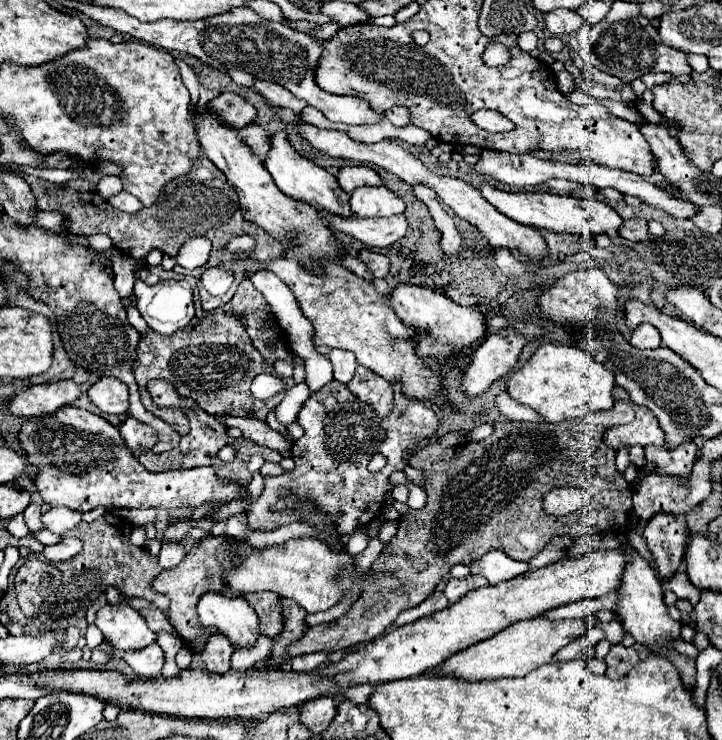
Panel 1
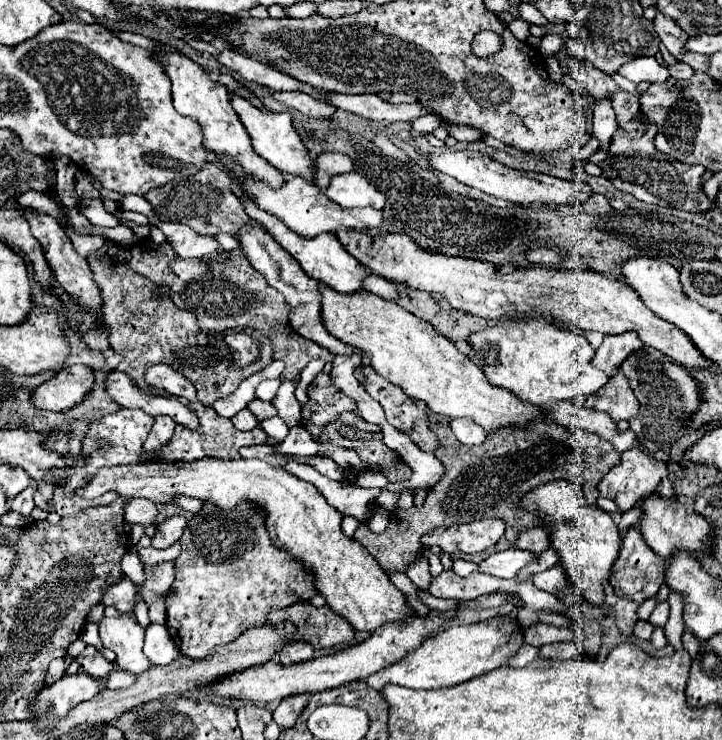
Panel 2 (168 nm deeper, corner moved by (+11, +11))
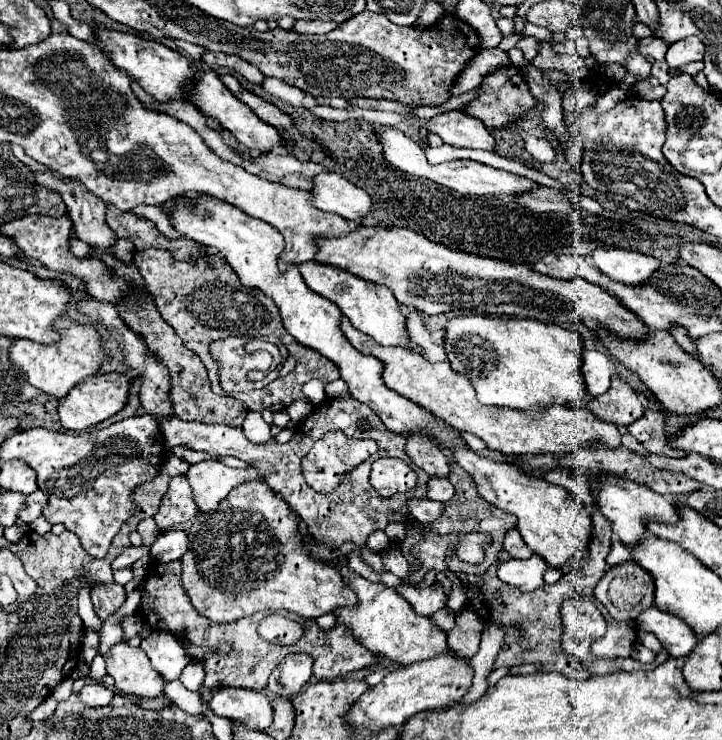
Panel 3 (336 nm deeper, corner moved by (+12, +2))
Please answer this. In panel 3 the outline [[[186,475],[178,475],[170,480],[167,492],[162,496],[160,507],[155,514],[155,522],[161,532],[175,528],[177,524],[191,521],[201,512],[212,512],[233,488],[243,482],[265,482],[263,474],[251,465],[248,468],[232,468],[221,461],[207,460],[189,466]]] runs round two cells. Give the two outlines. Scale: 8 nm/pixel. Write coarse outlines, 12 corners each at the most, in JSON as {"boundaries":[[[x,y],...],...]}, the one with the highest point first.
{"boundaries":[[[207,460],[185,475],[201,512],[212,512],[243,482],[265,482],[251,465]],[[186,476],[170,480],[155,522],[161,532],[201,513]]]}

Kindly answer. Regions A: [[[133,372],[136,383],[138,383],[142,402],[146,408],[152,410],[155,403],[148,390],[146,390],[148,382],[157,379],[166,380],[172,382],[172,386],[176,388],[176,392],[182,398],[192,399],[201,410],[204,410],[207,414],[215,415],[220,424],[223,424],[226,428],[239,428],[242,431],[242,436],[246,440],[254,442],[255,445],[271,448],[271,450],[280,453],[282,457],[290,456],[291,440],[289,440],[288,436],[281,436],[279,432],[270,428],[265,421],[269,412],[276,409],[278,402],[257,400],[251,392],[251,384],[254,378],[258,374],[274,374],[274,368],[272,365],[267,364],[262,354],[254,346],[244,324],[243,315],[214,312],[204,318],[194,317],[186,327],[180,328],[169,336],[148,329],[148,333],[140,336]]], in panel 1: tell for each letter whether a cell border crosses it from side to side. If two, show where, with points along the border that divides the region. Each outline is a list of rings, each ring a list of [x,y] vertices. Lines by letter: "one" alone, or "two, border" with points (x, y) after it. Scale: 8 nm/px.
A: two, border (215, 415), (253, 416), (264, 421)

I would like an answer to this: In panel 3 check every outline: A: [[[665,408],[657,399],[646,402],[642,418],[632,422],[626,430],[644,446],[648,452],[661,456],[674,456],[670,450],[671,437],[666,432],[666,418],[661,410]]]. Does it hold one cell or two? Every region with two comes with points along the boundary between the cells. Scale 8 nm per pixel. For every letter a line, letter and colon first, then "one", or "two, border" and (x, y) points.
A: one

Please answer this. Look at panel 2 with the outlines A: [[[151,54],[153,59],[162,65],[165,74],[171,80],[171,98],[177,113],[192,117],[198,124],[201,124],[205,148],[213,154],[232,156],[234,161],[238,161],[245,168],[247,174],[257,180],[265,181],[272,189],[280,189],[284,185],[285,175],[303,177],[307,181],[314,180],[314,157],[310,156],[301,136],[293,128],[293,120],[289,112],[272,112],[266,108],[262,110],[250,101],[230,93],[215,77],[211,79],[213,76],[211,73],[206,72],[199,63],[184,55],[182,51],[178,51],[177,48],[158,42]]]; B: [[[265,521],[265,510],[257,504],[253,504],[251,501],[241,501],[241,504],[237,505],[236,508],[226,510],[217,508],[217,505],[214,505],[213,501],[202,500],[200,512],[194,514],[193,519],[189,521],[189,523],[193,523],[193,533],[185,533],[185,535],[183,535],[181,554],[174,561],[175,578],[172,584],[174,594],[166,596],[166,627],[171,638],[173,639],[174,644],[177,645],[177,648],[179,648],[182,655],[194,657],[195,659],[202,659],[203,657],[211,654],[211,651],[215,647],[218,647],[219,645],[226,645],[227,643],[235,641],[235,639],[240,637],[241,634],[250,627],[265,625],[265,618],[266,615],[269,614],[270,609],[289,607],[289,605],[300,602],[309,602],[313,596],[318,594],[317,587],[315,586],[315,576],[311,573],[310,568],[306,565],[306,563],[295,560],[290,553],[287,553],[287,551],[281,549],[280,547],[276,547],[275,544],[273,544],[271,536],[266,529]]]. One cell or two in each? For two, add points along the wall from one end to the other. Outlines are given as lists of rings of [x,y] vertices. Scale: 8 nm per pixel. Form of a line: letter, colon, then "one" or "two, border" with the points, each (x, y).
A: two, border (230, 93), (230, 104), (244, 127), (252, 148), (284, 175)
B: one

